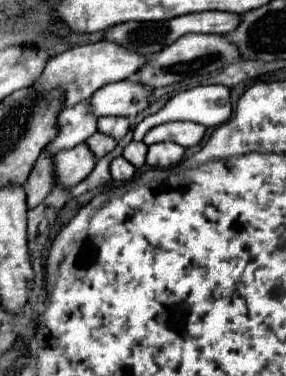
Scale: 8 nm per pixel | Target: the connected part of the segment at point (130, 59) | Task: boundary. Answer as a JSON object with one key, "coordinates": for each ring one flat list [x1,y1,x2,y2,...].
{"coordinates":[[98,41,98,43,82,45,82,47,72,47,60,55,52,57,36,85,58,85,58,89,66,89,64,107,70,107,70,105,76,105,78,101,90,99,94,95,94,91,98,91,106,83,132,77,134,73,138,73,138,69,142,69,142,65,146,65,146,61,148,61,148,57,144,53,122,47,114,41]]}

